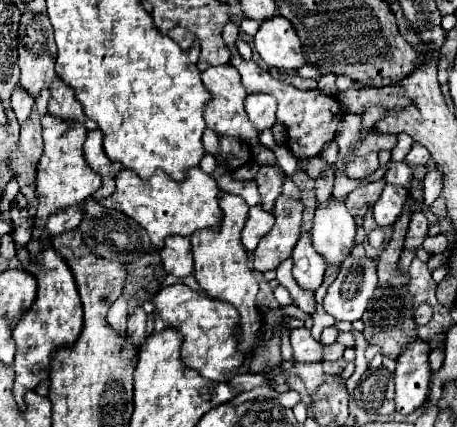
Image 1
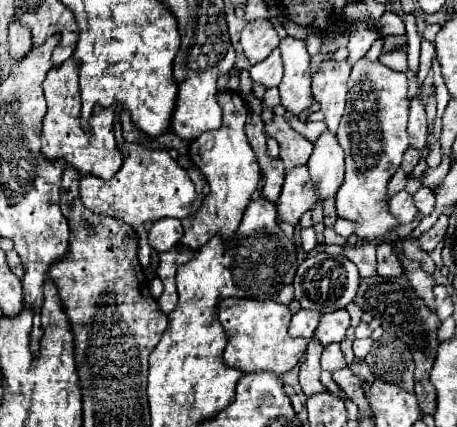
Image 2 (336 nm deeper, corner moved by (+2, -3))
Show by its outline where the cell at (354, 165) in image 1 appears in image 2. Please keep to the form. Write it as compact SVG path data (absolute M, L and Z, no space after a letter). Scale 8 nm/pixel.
M361 58L353 64L351 76L349 76L349 92L347 92L347 110L341 118L337 140L345 150L347 158L347 170L345 180L337 192L337 216L355 222L355 234L361 240L381 240L385 238L397 258L403 264L403 274L409 282L409 286L423 298L429 310L435 312L435 296L433 286L435 278L427 274L417 260L409 260L401 248L401 236L395 236L393 230L399 226L399 222L389 212L387 202L387 184L397 172L403 154L409 146L407 136L407 116L409 116L409 98L407 98L407 76L403 72L395 72L387 66L383 66L379 60L371 62L367 58Z

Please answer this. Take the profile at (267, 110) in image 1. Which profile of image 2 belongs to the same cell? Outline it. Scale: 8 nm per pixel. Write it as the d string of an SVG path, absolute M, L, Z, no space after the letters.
M275 50L273 54L269 54L269 58L265 58L265 60L259 62L259 64L255 64L249 72L251 72L251 78L253 78L255 82L261 82L265 88L279 86L281 76L283 76L281 52Z

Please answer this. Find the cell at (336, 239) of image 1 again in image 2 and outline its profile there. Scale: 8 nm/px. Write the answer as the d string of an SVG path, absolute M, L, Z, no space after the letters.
M327 130L317 138L307 168L321 200L337 194L345 174L345 158L335 134Z

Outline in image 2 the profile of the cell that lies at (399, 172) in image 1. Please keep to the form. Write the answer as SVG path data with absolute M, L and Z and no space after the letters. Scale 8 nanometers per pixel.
M421 186L421 190L413 196L413 200L415 200L415 206L419 208L419 212L425 216L431 214L435 208L435 194L425 186Z

